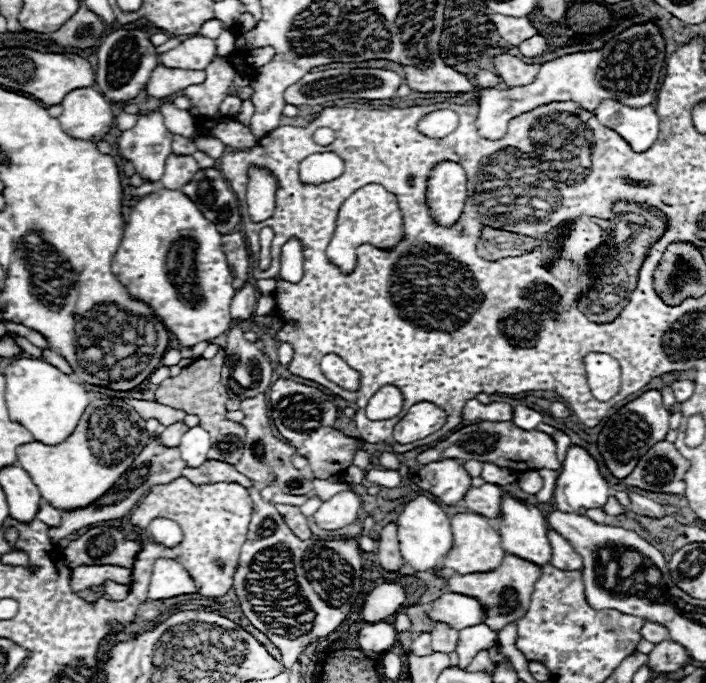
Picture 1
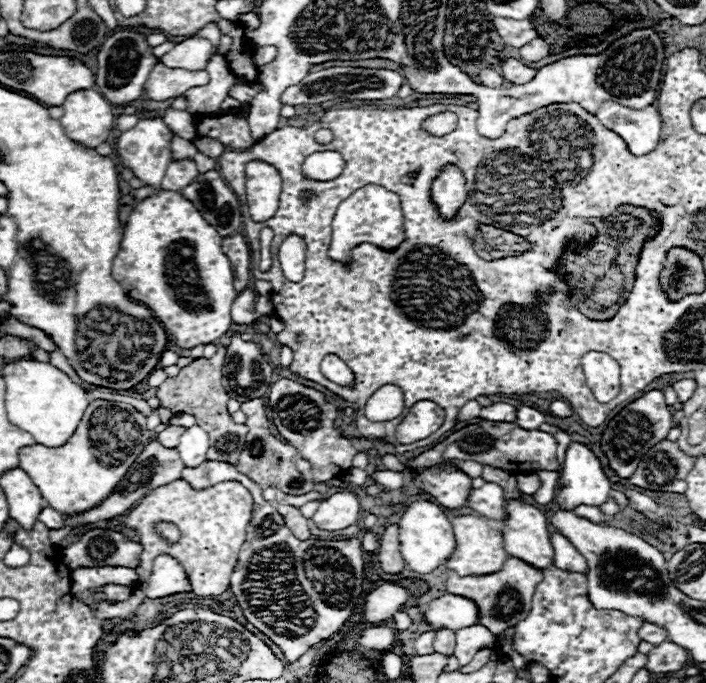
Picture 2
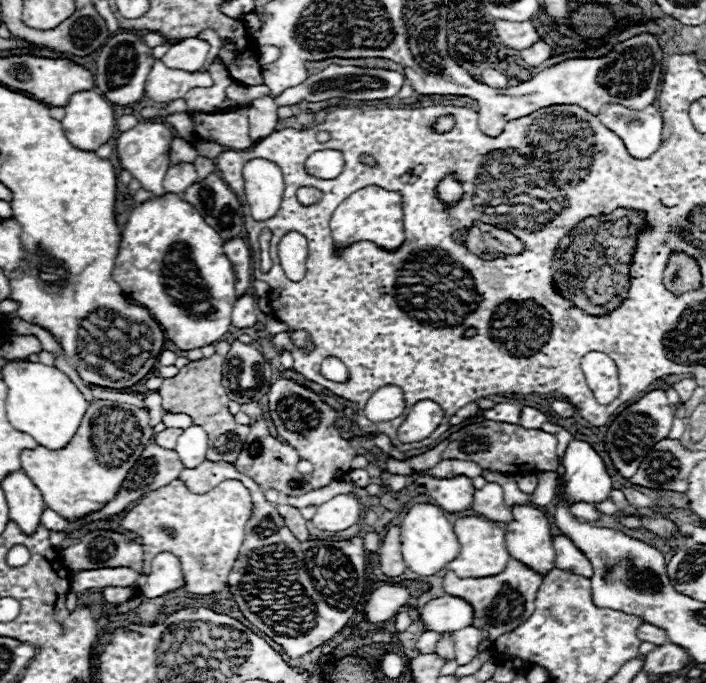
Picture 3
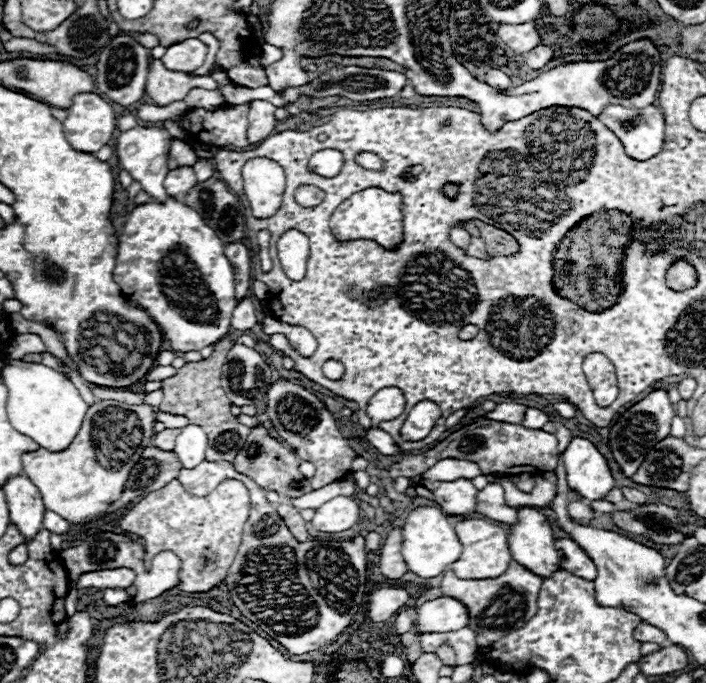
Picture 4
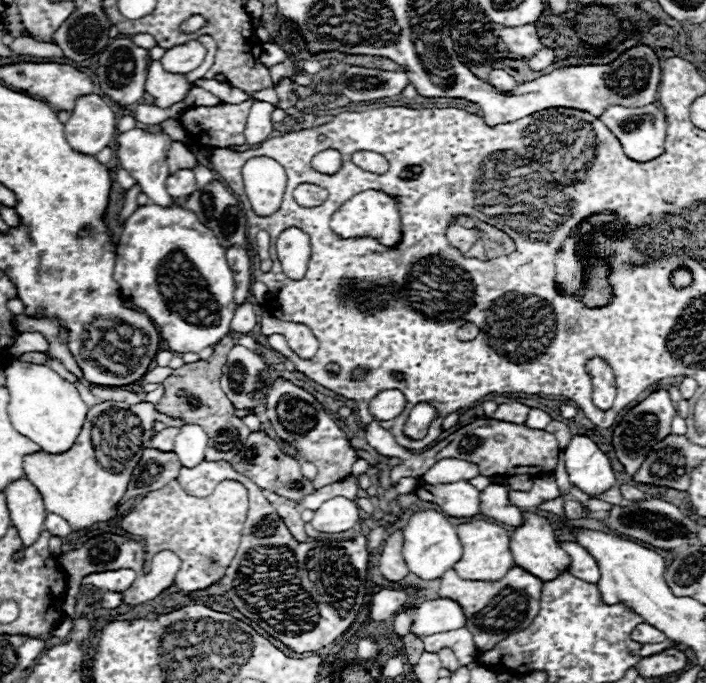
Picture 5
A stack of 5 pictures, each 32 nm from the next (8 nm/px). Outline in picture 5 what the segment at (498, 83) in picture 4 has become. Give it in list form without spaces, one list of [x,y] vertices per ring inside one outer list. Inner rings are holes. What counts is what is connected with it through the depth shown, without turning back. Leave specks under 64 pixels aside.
[[[494,70],[494,72],[488,76],[488,82],[490,82],[492,86],[504,90],[504,92],[508,92],[508,90],[512,92],[514,88],[518,88],[518,82],[514,80],[514,76],[510,76],[510,74],[502,72],[502,70]]]

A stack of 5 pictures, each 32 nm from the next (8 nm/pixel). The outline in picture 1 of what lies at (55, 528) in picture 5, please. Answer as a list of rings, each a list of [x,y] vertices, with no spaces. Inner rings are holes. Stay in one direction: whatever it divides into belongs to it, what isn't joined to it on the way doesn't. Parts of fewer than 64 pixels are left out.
[[[42,504],[42,506],[40,506],[38,518],[40,518],[44,524],[48,524],[48,528],[60,526],[60,522],[62,522],[62,514],[60,514],[56,508],[52,508],[50,504]]]

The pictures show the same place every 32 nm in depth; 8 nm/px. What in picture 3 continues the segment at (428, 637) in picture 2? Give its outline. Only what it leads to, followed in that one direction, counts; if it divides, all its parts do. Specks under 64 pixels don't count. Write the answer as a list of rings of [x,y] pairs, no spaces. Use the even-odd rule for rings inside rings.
[[[424,632],[424,634],[418,638],[418,650],[420,650],[422,654],[430,654],[430,652],[434,652],[438,640],[440,640],[440,634],[436,634],[436,632]]]

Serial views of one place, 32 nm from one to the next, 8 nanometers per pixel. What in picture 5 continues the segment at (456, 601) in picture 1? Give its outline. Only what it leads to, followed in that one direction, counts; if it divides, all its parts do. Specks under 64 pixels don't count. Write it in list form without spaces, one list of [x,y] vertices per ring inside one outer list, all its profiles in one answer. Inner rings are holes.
[[[436,598],[426,600],[420,606],[412,608],[412,628],[410,634],[414,638],[424,638],[436,632],[448,632],[462,628],[466,624],[462,608],[448,600],[448,598]]]

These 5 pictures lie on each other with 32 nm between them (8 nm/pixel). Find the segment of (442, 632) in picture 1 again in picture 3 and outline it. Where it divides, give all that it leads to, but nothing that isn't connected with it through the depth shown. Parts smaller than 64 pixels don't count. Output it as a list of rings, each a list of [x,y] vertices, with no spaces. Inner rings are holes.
[[[448,638],[440,640],[438,646],[436,646],[436,654],[438,654],[440,658],[444,658],[446,662],[454,660],[454,646],[452,646],[452,640],[448,640]]]

